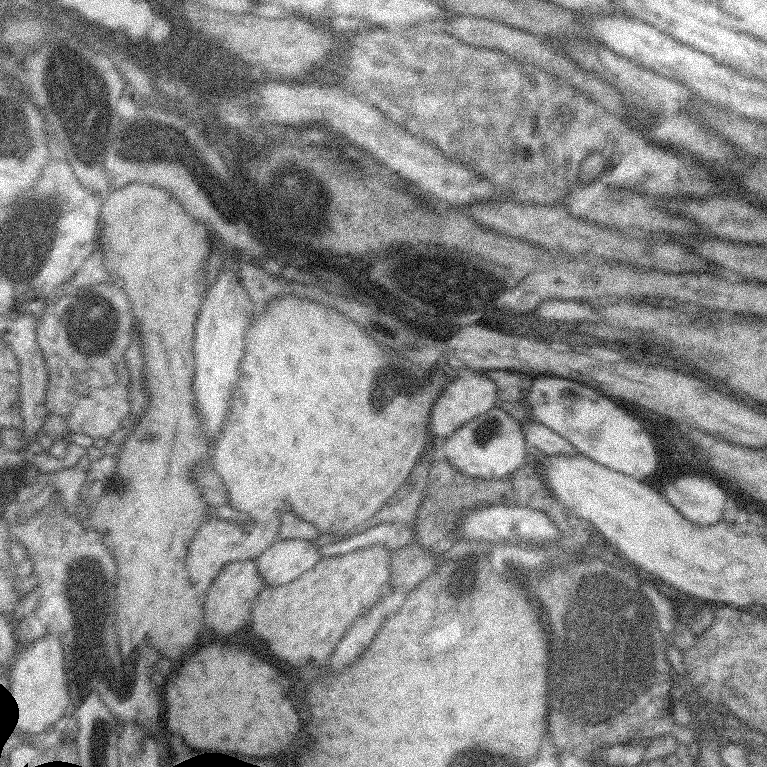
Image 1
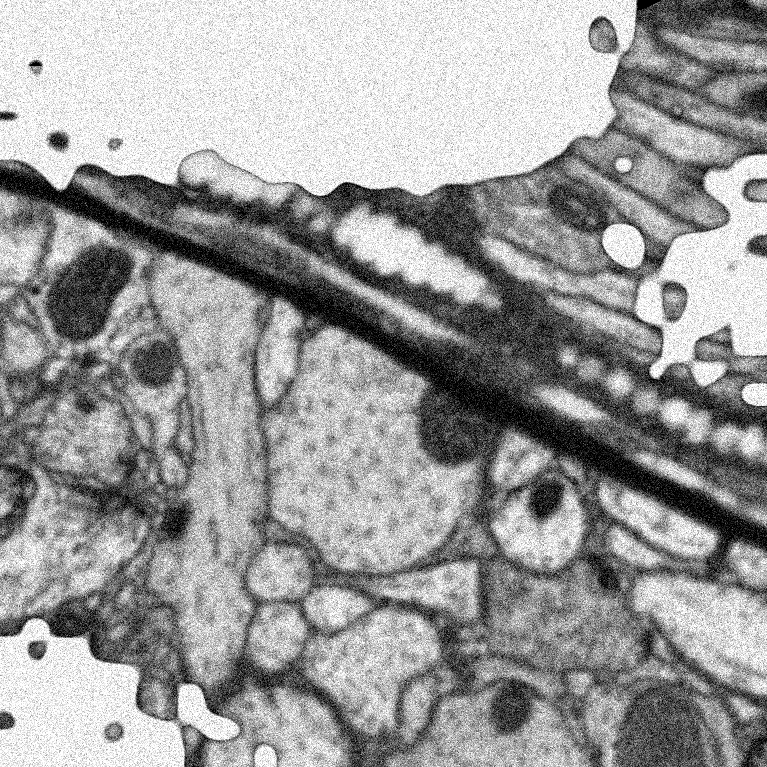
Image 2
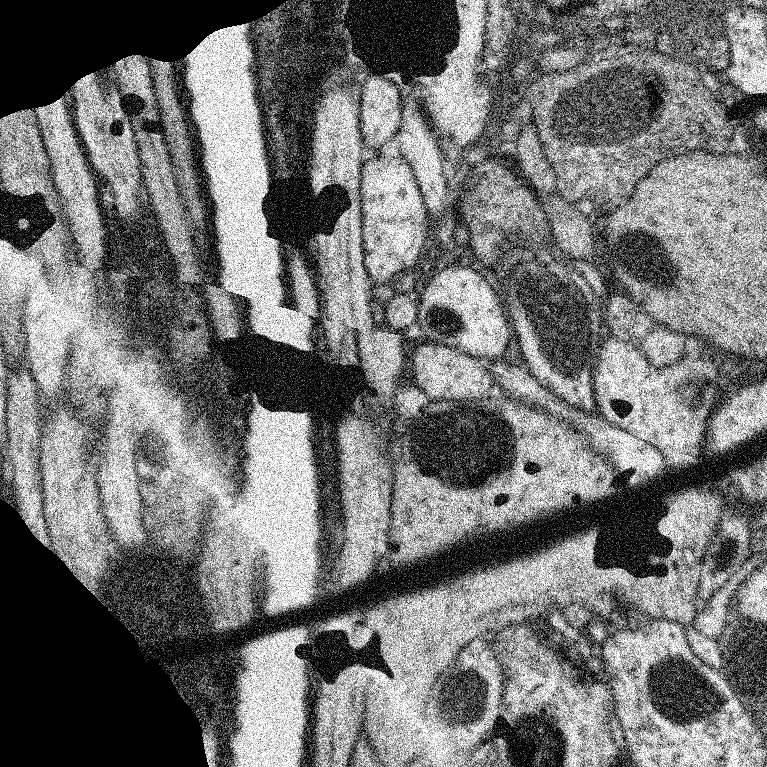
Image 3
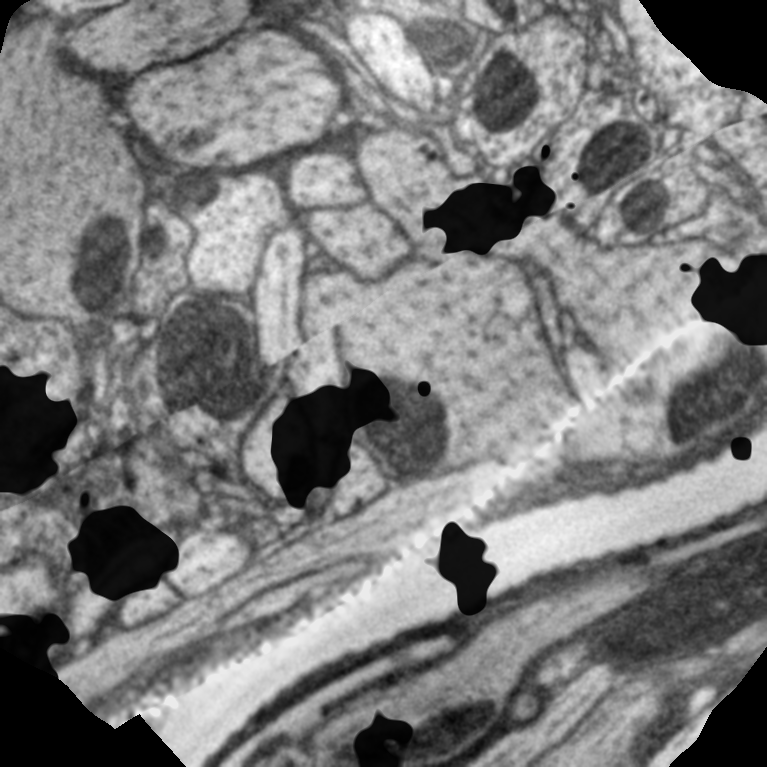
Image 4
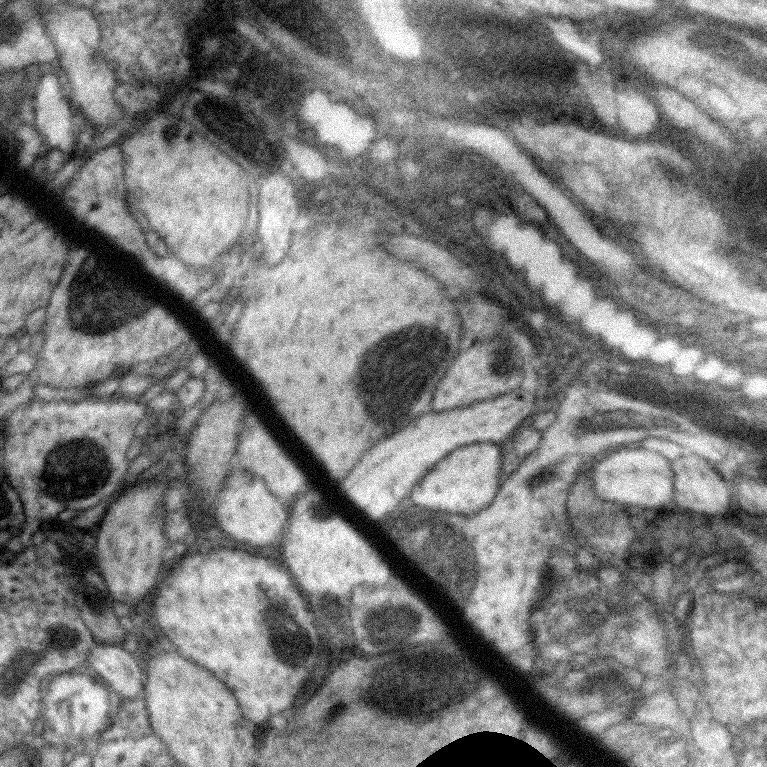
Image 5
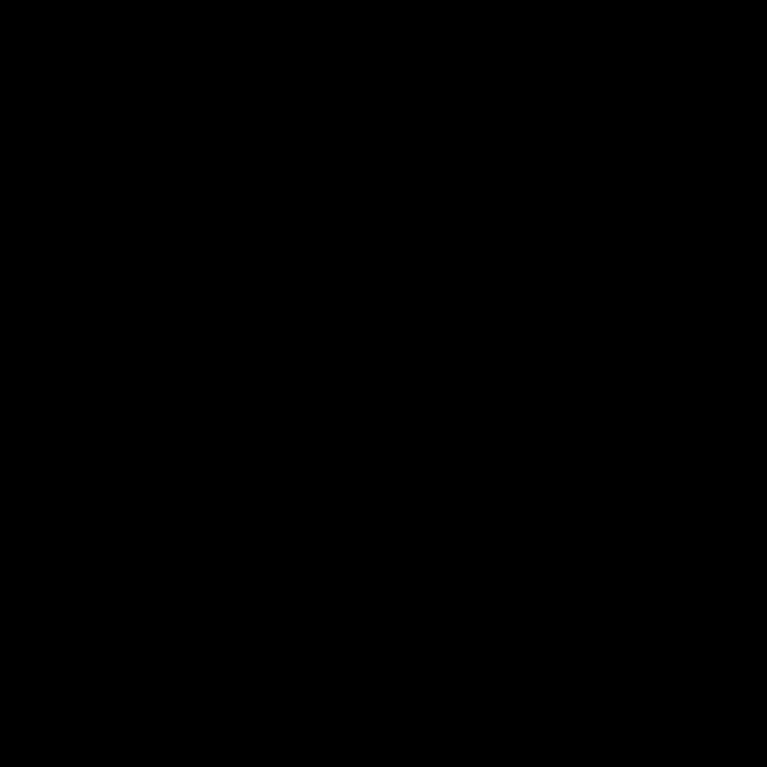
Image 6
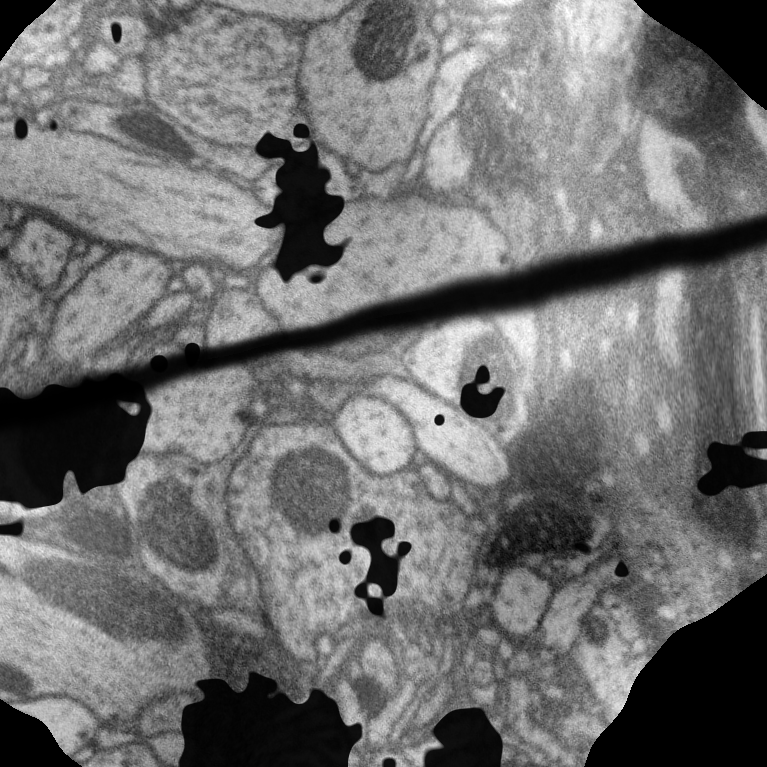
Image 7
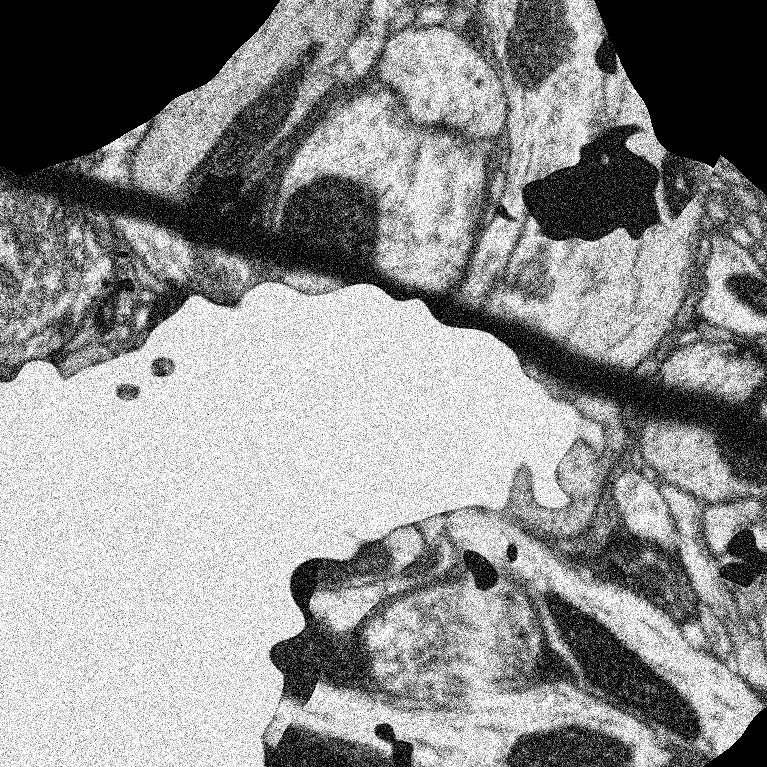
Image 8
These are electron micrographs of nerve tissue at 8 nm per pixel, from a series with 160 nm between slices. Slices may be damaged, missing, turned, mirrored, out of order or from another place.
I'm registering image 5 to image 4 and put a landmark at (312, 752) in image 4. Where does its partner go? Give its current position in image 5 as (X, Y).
(756, 292)

